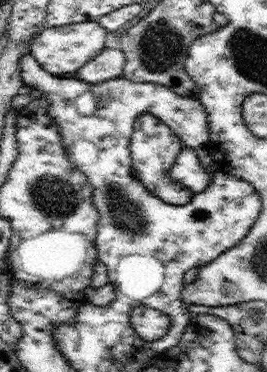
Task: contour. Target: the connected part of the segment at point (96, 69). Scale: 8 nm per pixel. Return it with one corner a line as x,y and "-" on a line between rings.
104,47
92,61
80,67
77,78
88,83
100,83
122,76
125,65
125,55
121,49

